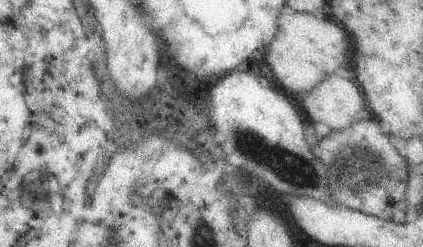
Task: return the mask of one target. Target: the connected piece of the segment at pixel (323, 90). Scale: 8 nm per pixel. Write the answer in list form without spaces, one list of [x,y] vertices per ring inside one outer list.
[[[338,73],[326,75],[316,87],[308,89],[306,93],[298,93],[296,97],[300,100],[304,112],[304,117],[308,122],[324,123],[330,129],[346,129],[350,127],[356,119],[367,117],[370,112],[366,109],[364,95],[360,93],[360,87],[354,85],[352,81],[340,77]]]

